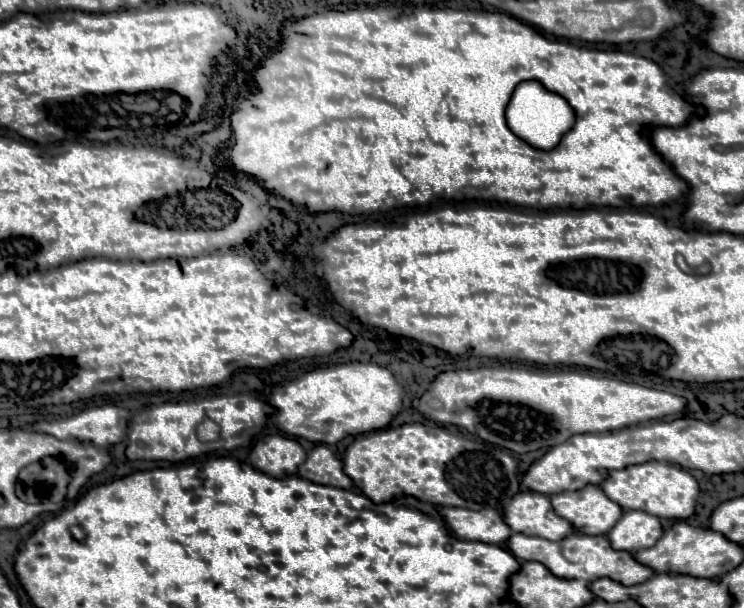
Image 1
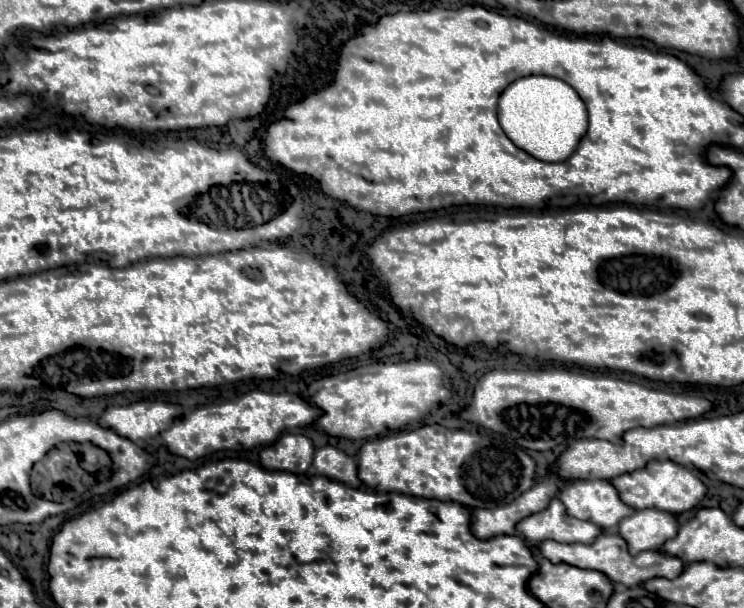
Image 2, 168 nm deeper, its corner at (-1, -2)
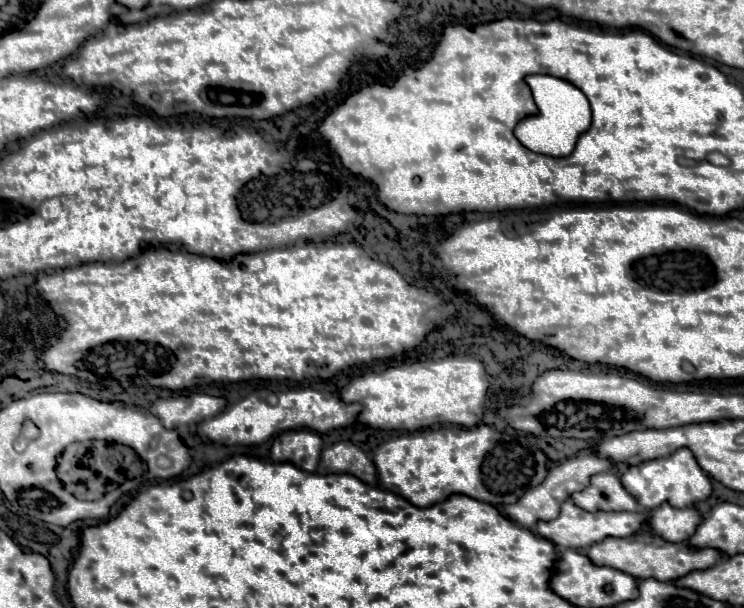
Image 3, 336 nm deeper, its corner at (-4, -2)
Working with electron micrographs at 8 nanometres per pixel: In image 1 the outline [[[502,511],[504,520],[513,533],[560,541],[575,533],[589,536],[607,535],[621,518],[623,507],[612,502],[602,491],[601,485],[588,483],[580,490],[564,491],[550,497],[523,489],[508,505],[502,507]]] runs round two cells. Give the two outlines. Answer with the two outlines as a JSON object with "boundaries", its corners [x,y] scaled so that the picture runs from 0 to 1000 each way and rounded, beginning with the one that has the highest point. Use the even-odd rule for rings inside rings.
{"boundaries":[[[[790,794],[780,806],[742,813],[738,819],[747,845],[767,859],[776,877],[792,882],[816,880],[837,844],[837,834],[833,834],[828,826],[823,826],[823,821],[817,819],[817,814],[809,808],[808,798]]],[[[700,806],[683,831],[675,834],[677,855],[690,877],[753,890],[776,877],[773,865],[747,845],[738,816]]]]}

